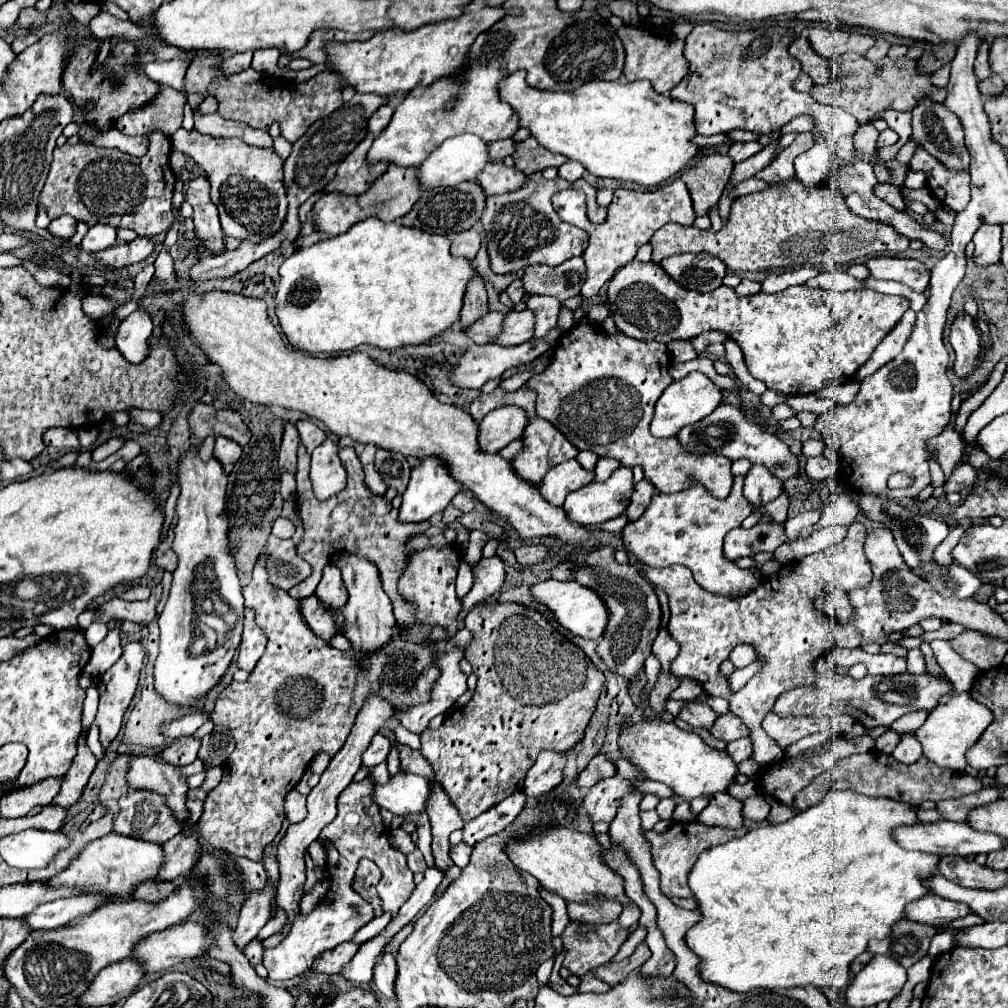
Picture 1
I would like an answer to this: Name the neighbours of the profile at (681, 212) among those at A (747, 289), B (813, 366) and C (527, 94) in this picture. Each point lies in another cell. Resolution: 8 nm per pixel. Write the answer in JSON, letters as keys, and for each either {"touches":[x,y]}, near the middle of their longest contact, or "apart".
{"A":"apart","B":{"touches":[621,267]},"C":{"touches":[663,183]}}

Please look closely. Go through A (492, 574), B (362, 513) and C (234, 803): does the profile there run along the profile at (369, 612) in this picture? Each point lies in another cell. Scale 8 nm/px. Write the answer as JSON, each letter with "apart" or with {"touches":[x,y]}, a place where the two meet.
{"A":"apart","B":{"touches":[380,581]},"C":{"touches":[386,641]}}

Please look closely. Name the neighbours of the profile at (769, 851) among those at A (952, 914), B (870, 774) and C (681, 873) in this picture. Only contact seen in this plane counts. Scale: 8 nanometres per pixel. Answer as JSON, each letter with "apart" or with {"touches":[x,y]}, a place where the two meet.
{"A":{"touches":[915,900]},"B":{"touches":[863,794]},"C":{"touches":[703,852]}}

